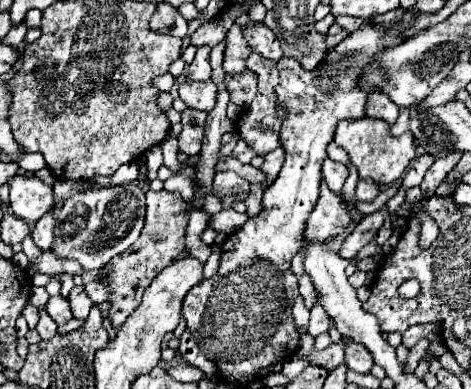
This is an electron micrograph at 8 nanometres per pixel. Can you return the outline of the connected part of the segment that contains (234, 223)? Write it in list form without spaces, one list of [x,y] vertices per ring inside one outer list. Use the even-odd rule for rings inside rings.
[[[222,209],[220,213],[210,215],[208,225],[210,225],[210,227],[228,227],[228,233],[234,233],[234,231],[238,231],[246,221],[248,221],[248,215],[246,215],[246,213],[238,213],[238,211],[234,211],[234,209]]]

